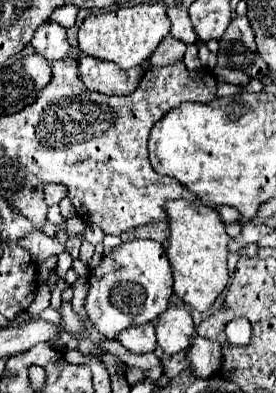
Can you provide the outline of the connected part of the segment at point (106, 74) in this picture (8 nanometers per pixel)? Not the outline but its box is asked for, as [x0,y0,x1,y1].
[78,54,142,96]

